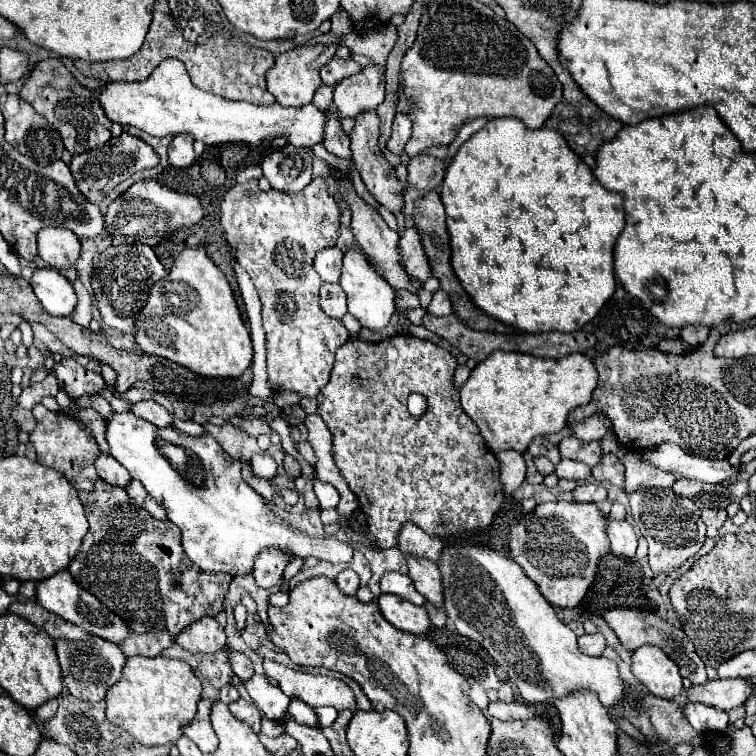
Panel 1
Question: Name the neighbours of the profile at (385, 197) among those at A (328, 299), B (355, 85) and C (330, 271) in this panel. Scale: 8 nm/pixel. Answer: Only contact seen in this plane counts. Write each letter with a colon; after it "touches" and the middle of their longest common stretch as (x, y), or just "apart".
A: apart
B: touches (363, 113)
C: apart

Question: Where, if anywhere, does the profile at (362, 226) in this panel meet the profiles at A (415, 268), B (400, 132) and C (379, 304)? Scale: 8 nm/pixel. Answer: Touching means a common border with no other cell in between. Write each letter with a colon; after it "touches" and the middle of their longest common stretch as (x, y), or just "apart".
A: touches (405, 267)
B: apart
C: touches (375, 268)

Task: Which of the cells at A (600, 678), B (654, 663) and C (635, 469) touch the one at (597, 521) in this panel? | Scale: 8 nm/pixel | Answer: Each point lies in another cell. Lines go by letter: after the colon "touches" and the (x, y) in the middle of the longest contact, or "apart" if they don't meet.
A: touches (531, 580)
B: apart
C: apart

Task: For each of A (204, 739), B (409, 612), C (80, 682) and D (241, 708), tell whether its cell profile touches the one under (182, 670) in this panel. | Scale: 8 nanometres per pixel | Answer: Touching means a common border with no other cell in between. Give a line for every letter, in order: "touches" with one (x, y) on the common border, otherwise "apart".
A: touches (193, 718)
B: apart
C: touches (118, 681)
D: apart

